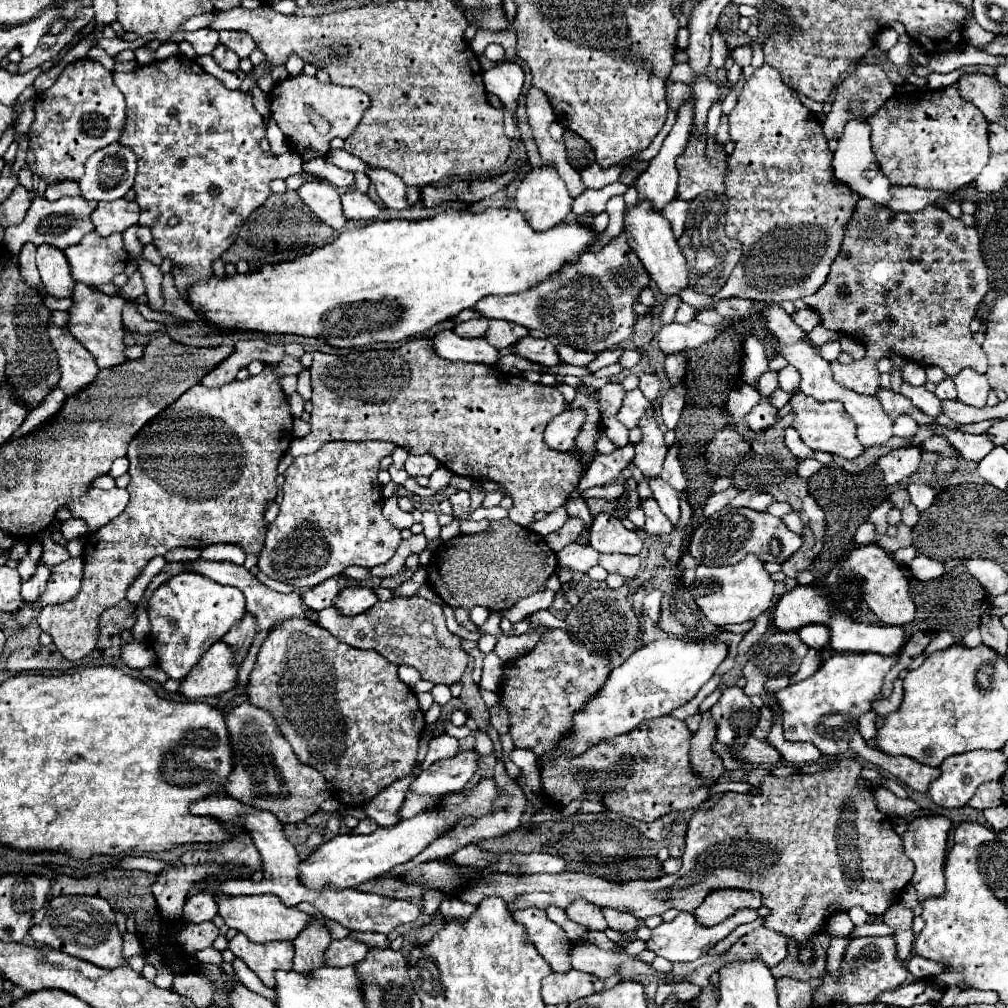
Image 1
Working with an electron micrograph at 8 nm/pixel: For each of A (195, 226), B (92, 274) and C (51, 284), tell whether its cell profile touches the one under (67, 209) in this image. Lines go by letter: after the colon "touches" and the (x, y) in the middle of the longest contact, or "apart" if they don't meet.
A: apart
B: touches (78, 242)
C: touches (50, 245)

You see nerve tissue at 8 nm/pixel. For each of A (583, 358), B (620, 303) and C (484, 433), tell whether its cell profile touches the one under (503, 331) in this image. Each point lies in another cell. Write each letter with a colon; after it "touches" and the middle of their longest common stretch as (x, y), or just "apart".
A: apart
B: touches (511, 322)
C: apart

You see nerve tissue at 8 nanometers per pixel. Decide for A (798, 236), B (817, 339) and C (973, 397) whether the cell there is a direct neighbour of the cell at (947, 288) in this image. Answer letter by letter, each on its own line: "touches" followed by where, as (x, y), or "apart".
A: touches (837, 255)
B: touches (828, 328)
C: touches (970, 368)

